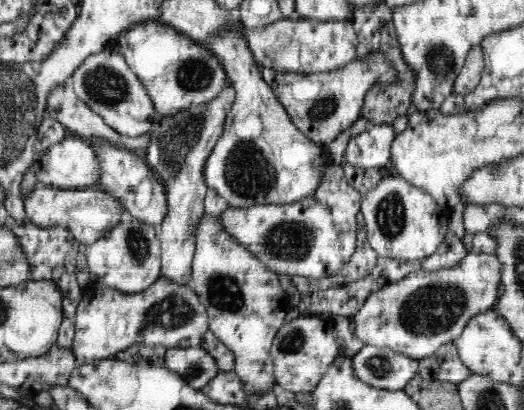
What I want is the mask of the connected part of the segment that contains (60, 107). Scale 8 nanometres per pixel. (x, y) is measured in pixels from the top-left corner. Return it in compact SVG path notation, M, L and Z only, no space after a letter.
M68 79L64 86L61 86L58 90L55 90L54 93L50 95L50 98L47 101L47 111L46 114L51 118L59 119L60 123L63 124L65 128L74 131L81 135L82 139L84 138L96 138L97 141L106 141L113 143L114 146L123 147L124 149L129 149L144 155L148 149L148 143L151 143L151 132L143 133L142 135L137 135L132 137L129 135L122 135L119 131L116 131L115 128L108 126L102 116L98 115L95 111L92 111L92 108L88 106L84 100L81 100L79 96L76 95L72 87L72 80Z

